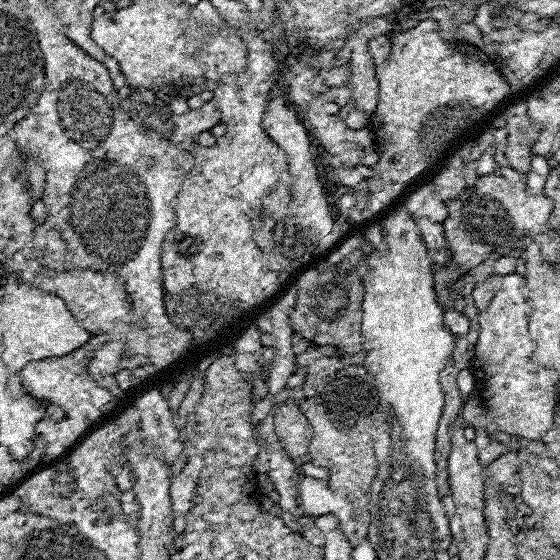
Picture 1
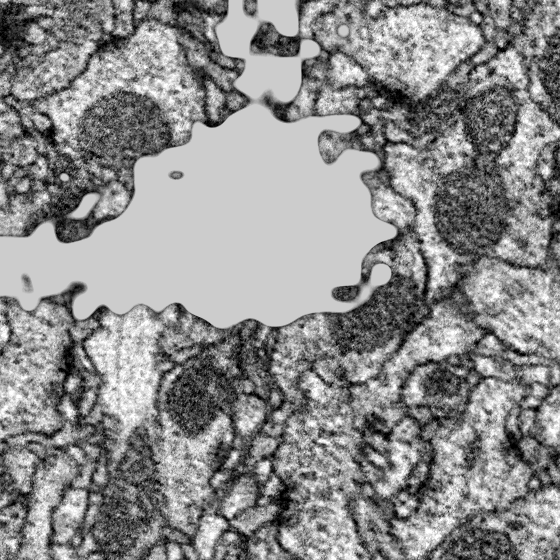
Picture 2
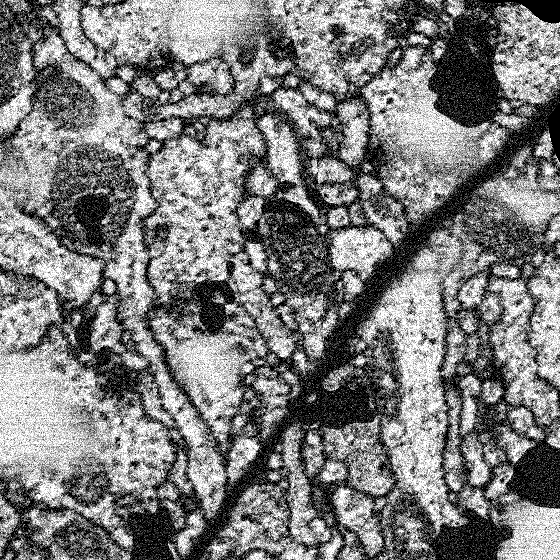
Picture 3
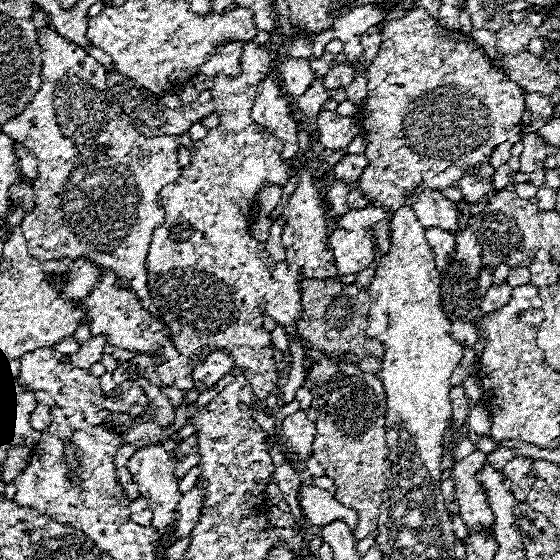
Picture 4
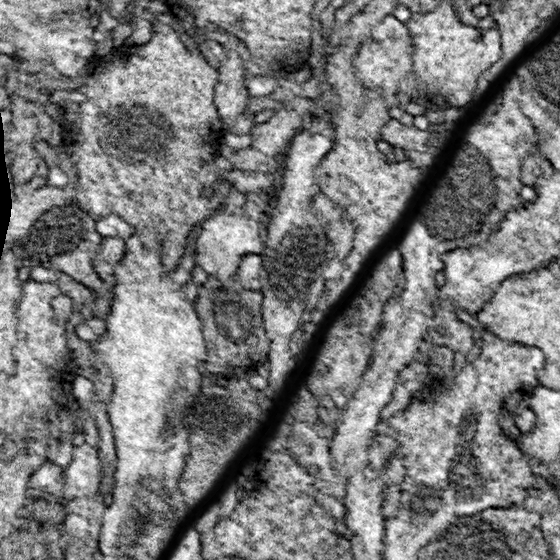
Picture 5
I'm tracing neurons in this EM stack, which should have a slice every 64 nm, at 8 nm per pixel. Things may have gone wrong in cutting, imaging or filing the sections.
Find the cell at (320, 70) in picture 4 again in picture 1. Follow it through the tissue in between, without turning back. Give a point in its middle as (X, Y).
(319, 84)

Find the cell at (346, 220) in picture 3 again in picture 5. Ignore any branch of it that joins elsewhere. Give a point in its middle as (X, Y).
(254, 210)

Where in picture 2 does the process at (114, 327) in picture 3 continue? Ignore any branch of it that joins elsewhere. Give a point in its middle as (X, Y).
(502, 369)

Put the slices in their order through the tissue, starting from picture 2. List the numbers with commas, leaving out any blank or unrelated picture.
2, 4, 1, 5, 3

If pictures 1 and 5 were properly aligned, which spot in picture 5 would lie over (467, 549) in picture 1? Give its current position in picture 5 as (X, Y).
(82, 554)

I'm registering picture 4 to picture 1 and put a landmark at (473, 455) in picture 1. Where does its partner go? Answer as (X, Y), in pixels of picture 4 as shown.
(479, 461)

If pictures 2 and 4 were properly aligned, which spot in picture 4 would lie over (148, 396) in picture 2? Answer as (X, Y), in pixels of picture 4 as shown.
(398, 403)

